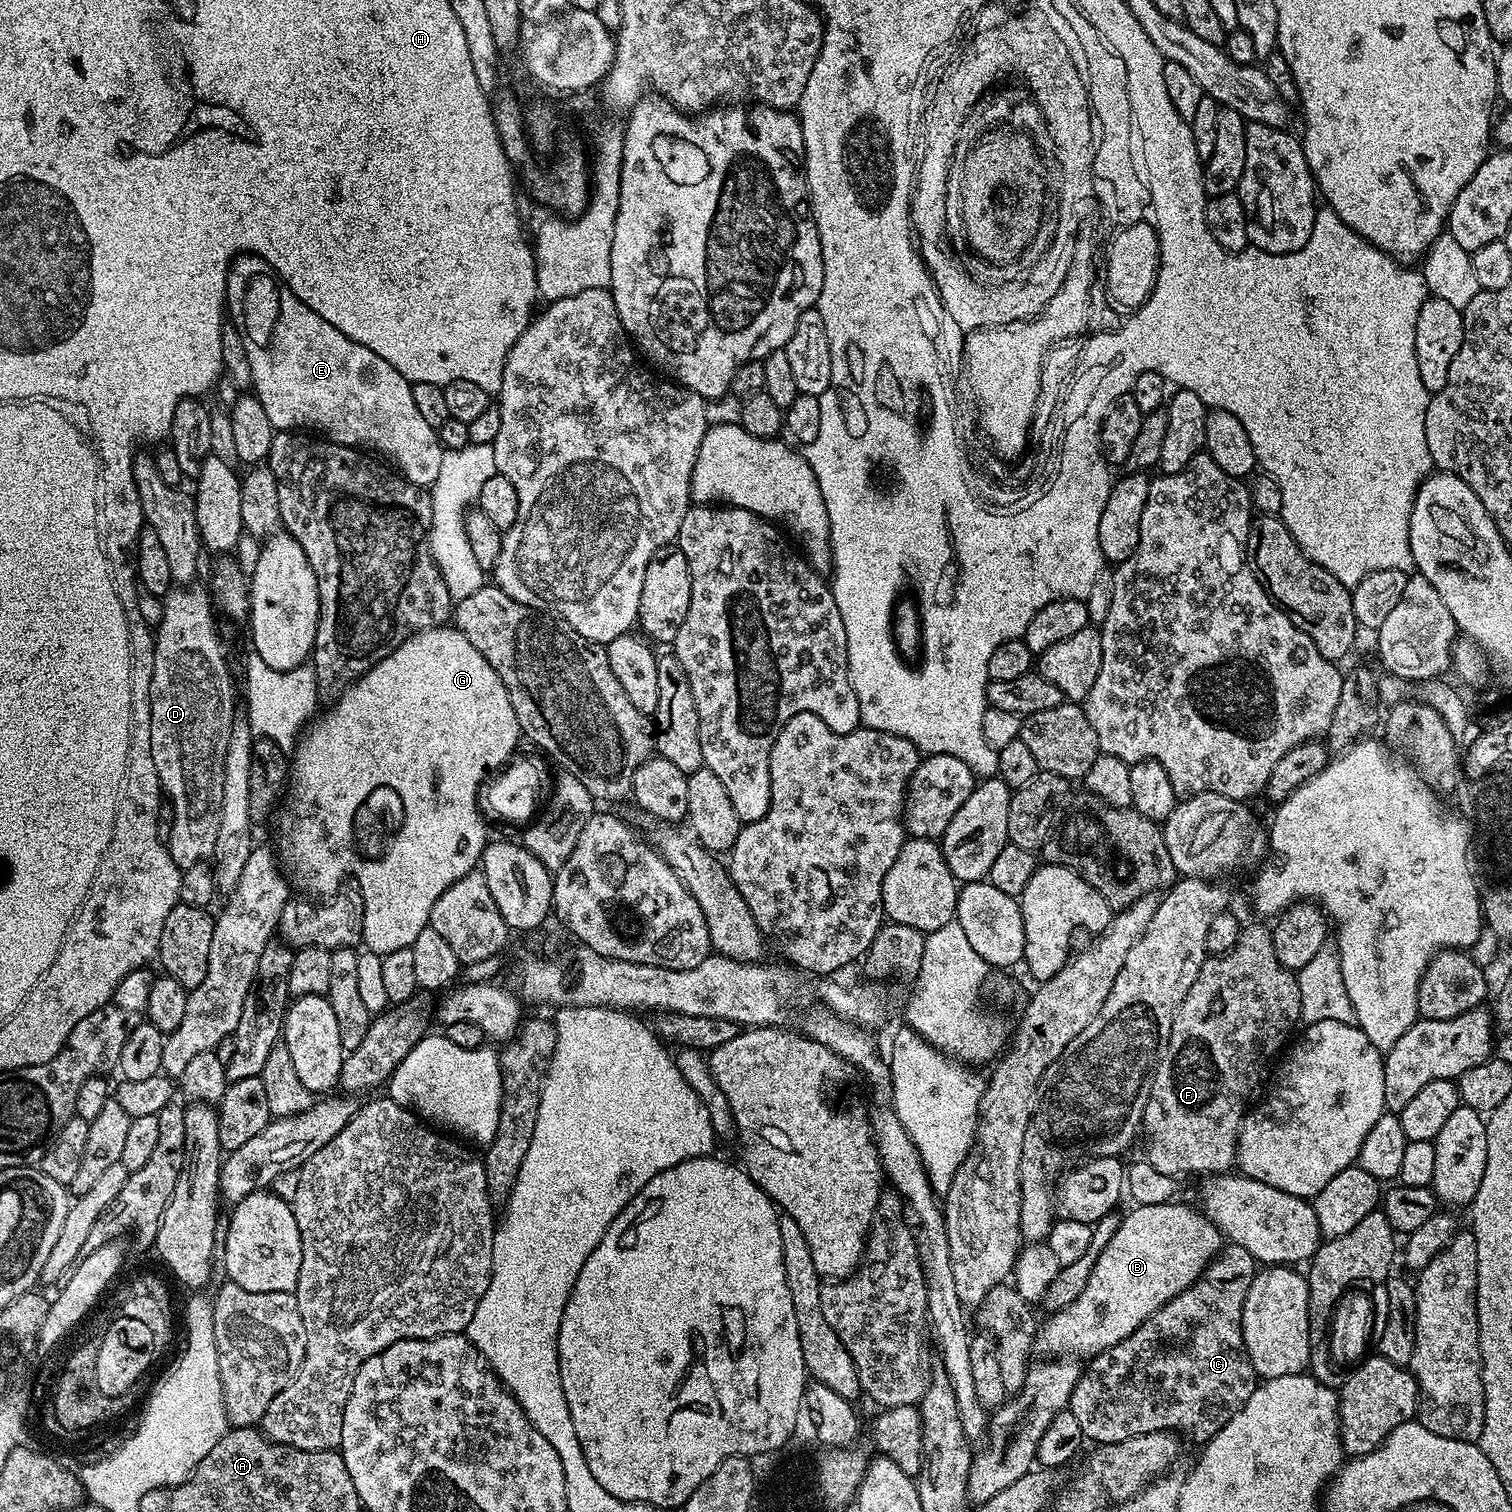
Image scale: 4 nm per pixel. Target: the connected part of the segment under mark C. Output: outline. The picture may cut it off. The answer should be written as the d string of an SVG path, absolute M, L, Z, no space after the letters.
M1229 1243L1208 1265L1199 1280L1194 1281L1186 1290L1182 1290L1182 1294L1178 1294L1170 1302L1163 1304L1150 1318L1146 1318L1146 1322L1142 1322L1142 1326L1138 1326L1134 1334L1122 1338L1118 1346L1110 1346L1110 1350L1099 1352L1098 1355L1091 1357L1081 1371L1078 1382L1074 1386L1074 1394L1068 1403L1068 1408L1074 1414L1074 1419L1078 1421L1078 1426L1082 1426L1082 1434L1085 1438L1089 1441L1096 1440L1092 1442L1097 1445L1117 1444L1126 1438L1134 1438L1138 1434L1179 1430L1181 1433L1192 1432L1194 1439L1200 1440L1199 1442L1207 1442L1214 1434L1218 1434L1221 1424L1234 1418L1234 1414L1238 1414L1242 1406L1246 1406L1250 1394L1254 1394L1254 1390L1258 1387L1258 1377L1246 1354L1246 1346L1242 1338L1242 1310L1246 1306L1246 1294L1250 1290L1250 1282L1255 1278L1257 1271L1258 1261L1252 1257L1250 1250L1242 1250L1242 1246Z

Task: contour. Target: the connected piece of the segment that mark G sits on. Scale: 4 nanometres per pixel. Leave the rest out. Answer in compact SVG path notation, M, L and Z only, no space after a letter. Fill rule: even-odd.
M454 626L428 628L424 632L417 632L406 642L402 642L402 646L395 648L389 656L382 658L382 662L375 664L362 679L354 681L345 692L335 697L333 704L336 705L329 712L321 711L305 727L291 753L290 783L286 789L288 821L280 828L278 856L291 883L304 891L301 893L312 898L328 898L333 895L332 888L328 885L328 872L356 875L356 880L360 883L358 900L364 905L362 944L367 951L376 952L381 957L394 950L411 948L414 938L418 938L418 934L429 927L434 902L438 902L438 898L442 898L445 890L458 882L458 878L470 874L481 863L484 847L490 843L490 836L487 828L489 825L481 813L477 796L489 775L488 768L503 769L513 759L516 743L522 740L522 733L502 678L498 678L494 666L490 666L490 662L486 662L486 658L478 654L478 650L474 650L474 646L470 646L468 639Z

